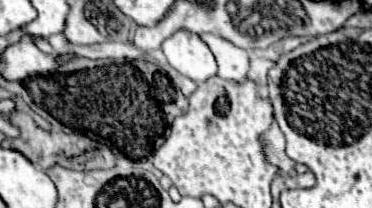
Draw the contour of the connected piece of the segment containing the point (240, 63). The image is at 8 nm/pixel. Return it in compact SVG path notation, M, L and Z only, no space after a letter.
M203 33L201 39L209 45L211 53L217 59L219 65L219 77L229 79L229 81L245 81L249 73L249 57L247 51L235 47L223 37Z

